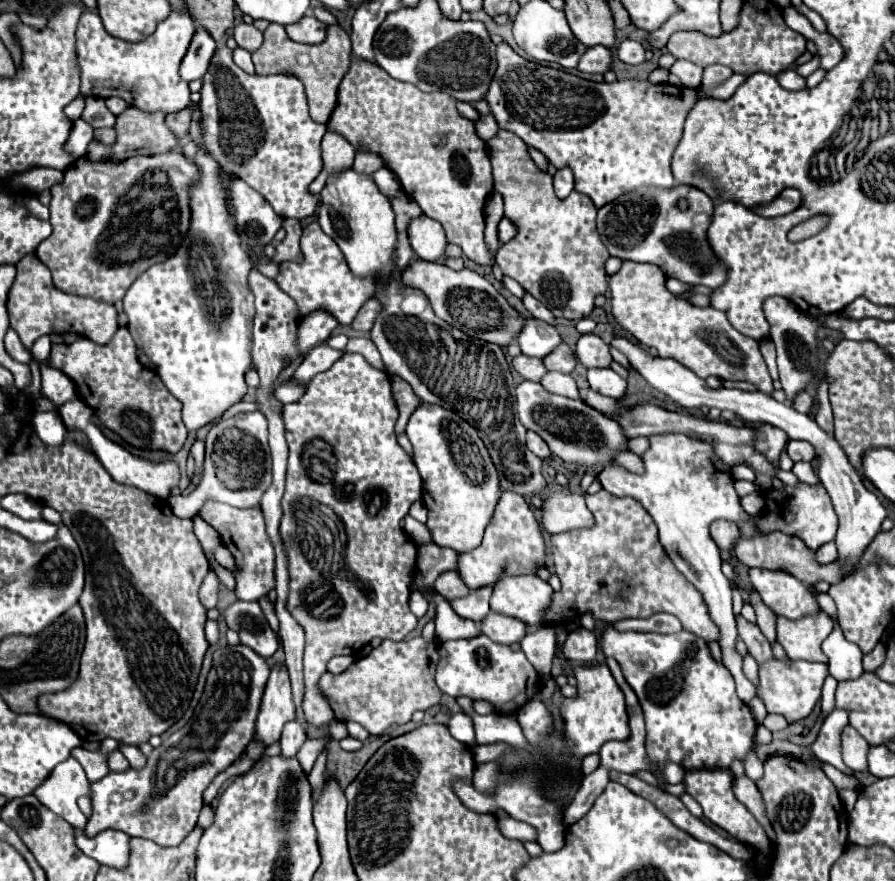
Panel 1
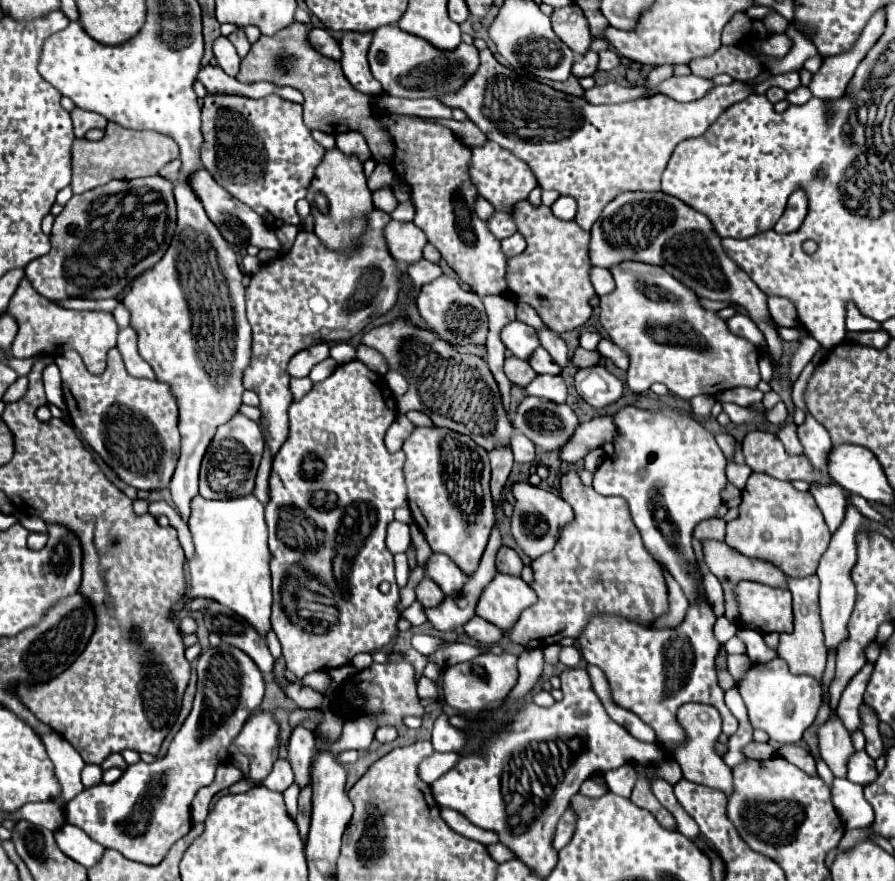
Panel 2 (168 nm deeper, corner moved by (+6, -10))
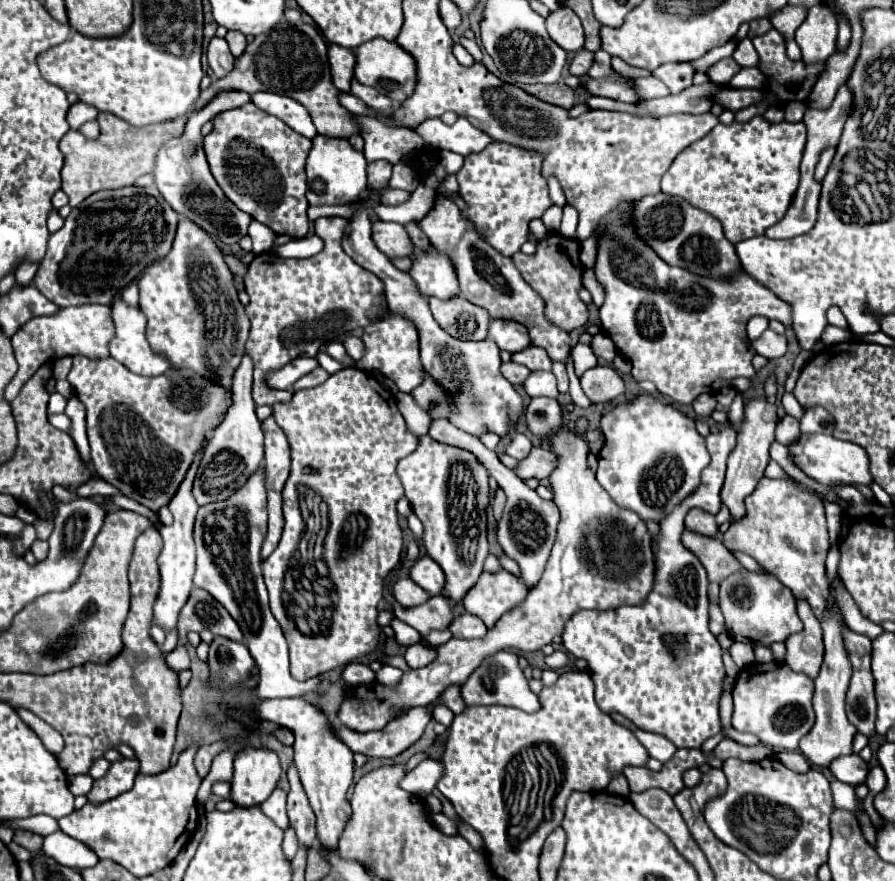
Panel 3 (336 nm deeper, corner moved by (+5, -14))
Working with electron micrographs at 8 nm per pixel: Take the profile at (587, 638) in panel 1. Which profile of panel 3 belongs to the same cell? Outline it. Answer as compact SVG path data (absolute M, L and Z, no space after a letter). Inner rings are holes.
M554 652L554 654L550 654L550 656L546 656L544 658L544 662L548 664L548 668L552 668L552 670L558 670L558 668L562 668L562 666L566 666L566 662L568 662L568 656L564 654L564 652Z

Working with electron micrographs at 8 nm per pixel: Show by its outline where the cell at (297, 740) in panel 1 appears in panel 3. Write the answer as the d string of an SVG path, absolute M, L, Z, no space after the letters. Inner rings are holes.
M276 788L270 798L266 802L260 804L262 812L274 820L274 824L280 828L280 830L286 830L288 828L288 816L286 816L286 794L284 790Z

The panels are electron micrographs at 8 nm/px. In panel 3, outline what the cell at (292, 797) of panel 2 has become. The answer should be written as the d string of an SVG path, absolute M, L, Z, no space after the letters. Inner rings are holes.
M288 828L288 830L284 832L284 844L282 844L282 850L284 850L286 860L292 860L292 858L294 858L296 848L298 848L298 842L296 842L296 838L294 838L294 830Z

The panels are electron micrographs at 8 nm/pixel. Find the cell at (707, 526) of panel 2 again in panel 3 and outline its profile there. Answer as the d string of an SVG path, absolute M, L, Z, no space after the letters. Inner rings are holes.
M694 508L686 514L686 528L692 530L692 532L698 532L702 536L720 536L718 532L718 526L714 522L714 516L700 510L700 508Z

